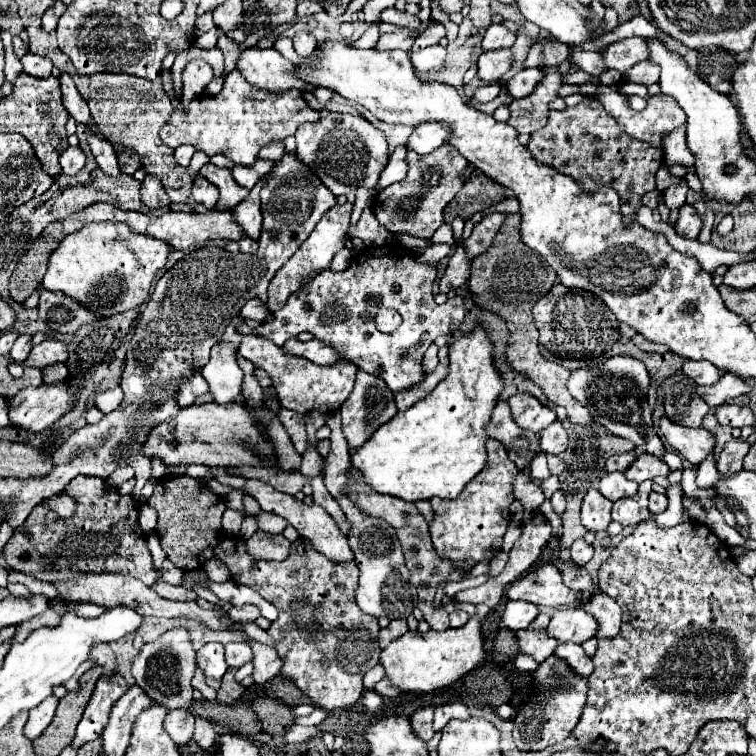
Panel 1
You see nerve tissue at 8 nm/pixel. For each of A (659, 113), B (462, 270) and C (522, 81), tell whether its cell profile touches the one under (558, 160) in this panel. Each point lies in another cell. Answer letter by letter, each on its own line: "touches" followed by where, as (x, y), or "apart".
A: touches (623, 127)
B: apart
C: apart

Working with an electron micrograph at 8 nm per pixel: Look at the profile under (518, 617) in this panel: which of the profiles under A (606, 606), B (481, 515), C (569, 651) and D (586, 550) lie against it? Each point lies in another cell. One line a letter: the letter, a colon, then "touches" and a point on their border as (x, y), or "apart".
A: apart
B: apart
C: apart
D: apart

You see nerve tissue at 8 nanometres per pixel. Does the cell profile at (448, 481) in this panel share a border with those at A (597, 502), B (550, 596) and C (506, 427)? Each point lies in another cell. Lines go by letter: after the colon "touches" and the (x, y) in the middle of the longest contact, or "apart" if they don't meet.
A: apart
B: apart
C: touches (489, 420)

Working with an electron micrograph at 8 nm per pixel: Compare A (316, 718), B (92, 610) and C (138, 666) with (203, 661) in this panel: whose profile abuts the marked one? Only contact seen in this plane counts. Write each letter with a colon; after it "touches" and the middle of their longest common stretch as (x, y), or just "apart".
A: apart
B: apart
C: touches (195, 660)

